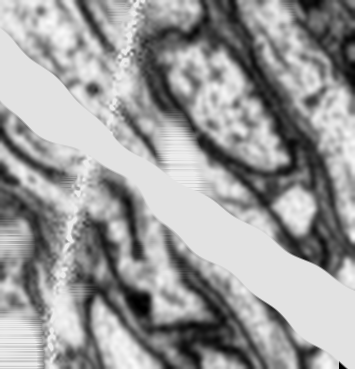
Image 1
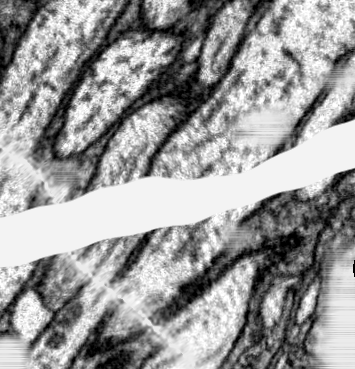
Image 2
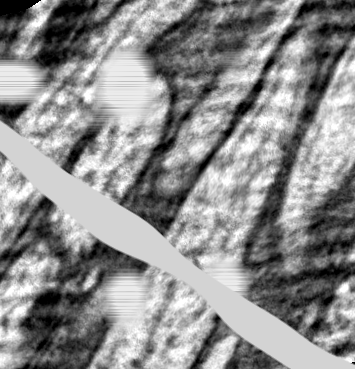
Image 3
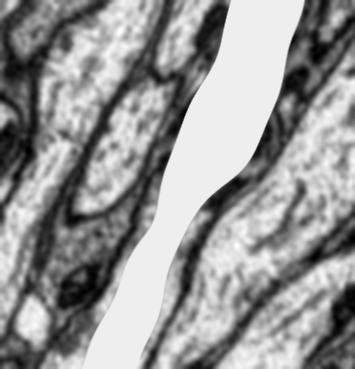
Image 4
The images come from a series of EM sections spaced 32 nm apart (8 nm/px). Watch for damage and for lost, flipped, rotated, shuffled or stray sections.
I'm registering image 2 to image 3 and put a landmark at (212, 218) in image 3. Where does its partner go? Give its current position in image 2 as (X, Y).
(202, 162)

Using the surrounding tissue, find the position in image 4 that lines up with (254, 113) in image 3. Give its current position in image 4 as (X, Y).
(200, 279)

